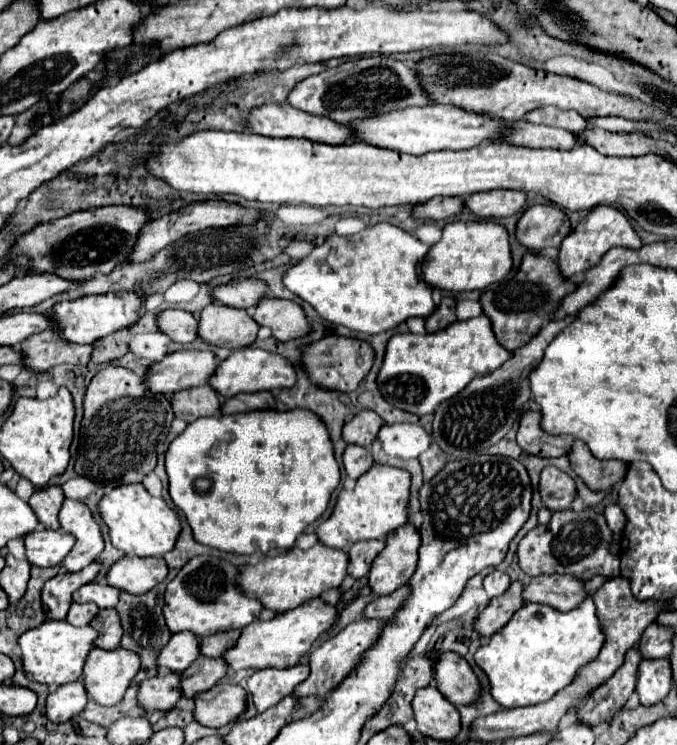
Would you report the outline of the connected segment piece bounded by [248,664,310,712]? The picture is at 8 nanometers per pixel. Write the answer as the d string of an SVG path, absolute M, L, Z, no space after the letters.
M296 664L290 668L264 668L256 670L248 680L248 690L258 712L276 706L284 696L294 692L294 688L306 680L310 674L308 664Z

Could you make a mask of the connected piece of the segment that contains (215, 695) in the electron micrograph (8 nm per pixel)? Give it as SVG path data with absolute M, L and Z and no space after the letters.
M216 684L194 698L194 718L202 726L220 728L234 722L246 708L248 694L236 684Z

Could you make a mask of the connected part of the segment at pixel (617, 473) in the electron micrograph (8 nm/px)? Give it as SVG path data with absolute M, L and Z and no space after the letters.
M582 440L574 442L568 458L574 472L586 482L590 490L608 490L614 484L620 484L628 474L628 462L596 460Z

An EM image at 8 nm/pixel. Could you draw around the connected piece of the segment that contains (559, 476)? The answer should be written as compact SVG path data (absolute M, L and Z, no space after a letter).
M548 466L540 474L540 494L548 510L568 510L576 498L576 484L566 472L556 466Z

